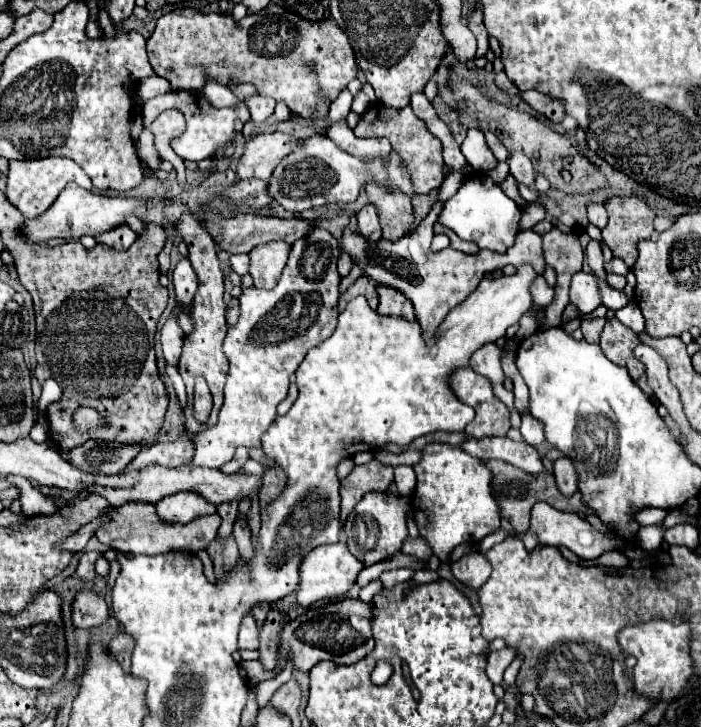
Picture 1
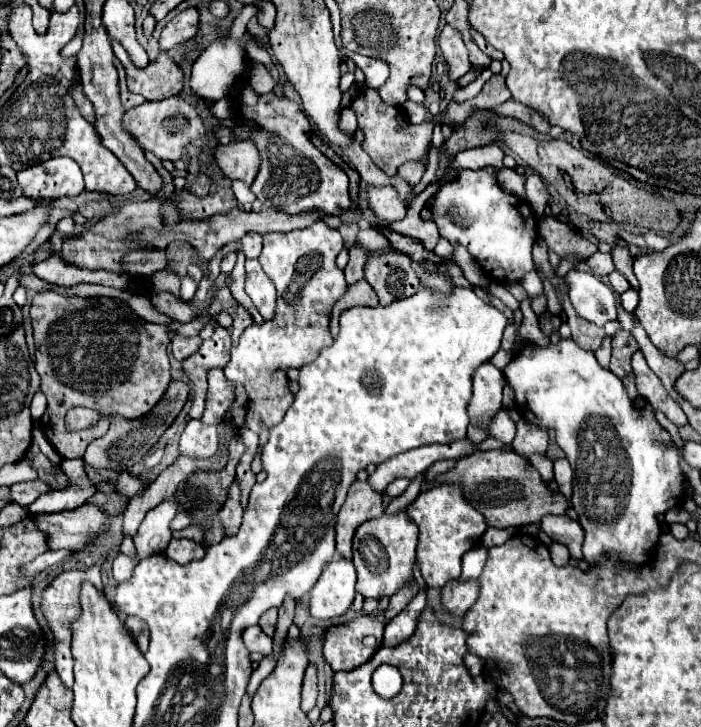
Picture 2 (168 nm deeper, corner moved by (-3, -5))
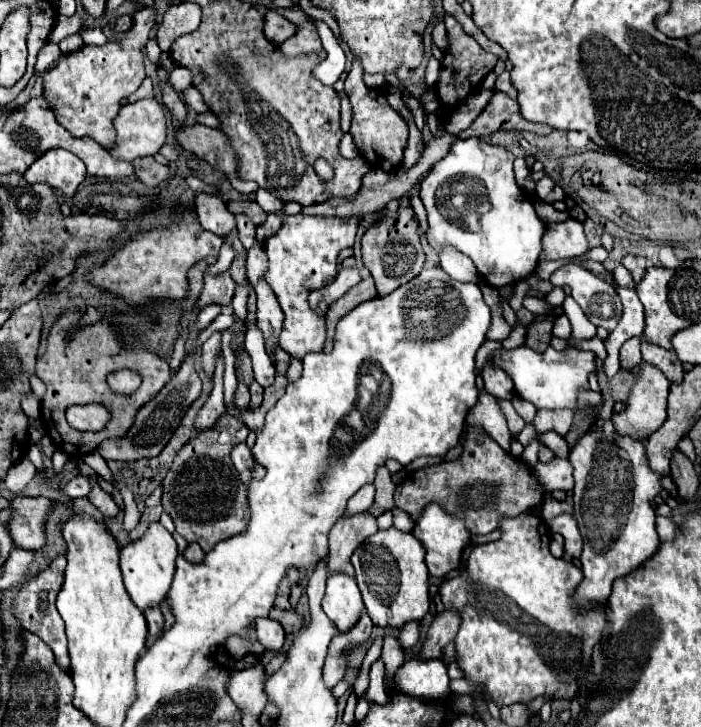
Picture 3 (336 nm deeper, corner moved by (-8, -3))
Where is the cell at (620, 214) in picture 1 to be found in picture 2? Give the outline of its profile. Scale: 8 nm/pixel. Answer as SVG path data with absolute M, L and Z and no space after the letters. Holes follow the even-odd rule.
M614 247L614 249L612 249L612 259L614 259L616 269L628 279L628 283L630 283L634 289L638 289L638 279L636 279L634 271L632 271L632 261L634 261L634 257L630 255L628 247Z

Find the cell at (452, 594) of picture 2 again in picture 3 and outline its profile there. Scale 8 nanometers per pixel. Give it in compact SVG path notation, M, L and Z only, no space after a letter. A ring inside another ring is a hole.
M451 611L439 613L427 633L427 639L421 647L421 651L417 653L419 659L439 659L443 655L443 649L455 639L459 629L459 617Z

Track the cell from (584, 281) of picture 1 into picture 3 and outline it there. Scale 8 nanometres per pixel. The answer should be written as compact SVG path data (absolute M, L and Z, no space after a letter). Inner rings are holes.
M565 263L563 267L559 267L551 275L550 282L557 287L567 285L571 289L571 297L579 303L593 325L607 331L613 331L617 327L623 305L615 287L607 285L597 275L575 263Z

